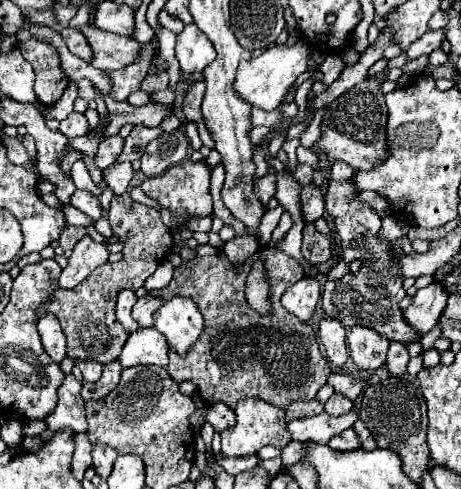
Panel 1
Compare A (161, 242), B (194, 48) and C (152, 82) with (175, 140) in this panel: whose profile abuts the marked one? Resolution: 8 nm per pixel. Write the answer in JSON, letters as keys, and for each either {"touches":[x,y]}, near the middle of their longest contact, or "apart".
{"A":"apart","B":"apart","C":"apart"}

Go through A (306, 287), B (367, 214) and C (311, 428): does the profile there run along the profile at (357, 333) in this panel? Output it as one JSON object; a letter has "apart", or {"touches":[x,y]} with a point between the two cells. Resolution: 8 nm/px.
{"A":"apart","B":{"touches":[372,329]},"C":"apart"}

